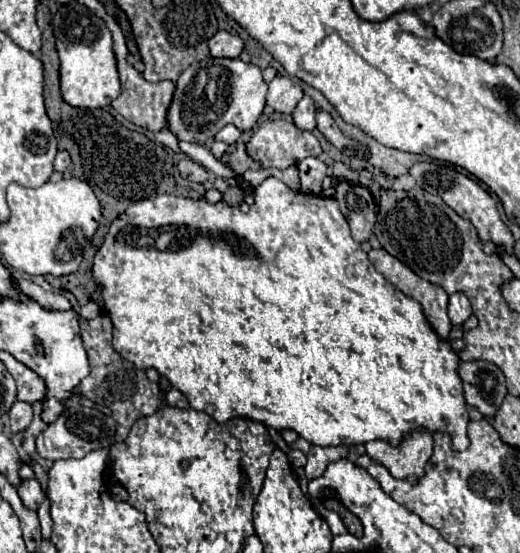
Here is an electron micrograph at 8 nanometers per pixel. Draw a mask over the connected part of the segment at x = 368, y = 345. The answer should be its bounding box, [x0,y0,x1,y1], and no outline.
[92,176,470,450]

